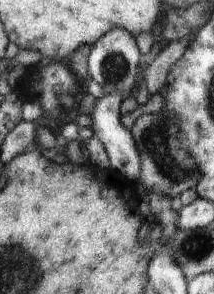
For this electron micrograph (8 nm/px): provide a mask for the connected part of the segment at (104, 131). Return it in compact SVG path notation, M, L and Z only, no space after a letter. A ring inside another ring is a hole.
M126 91L111 92L99 98L93 119L93 133L106 147L110 167L120 171L123 177L136 183L141 177L141 160L132 133L120 123L119 107L129 96Z

